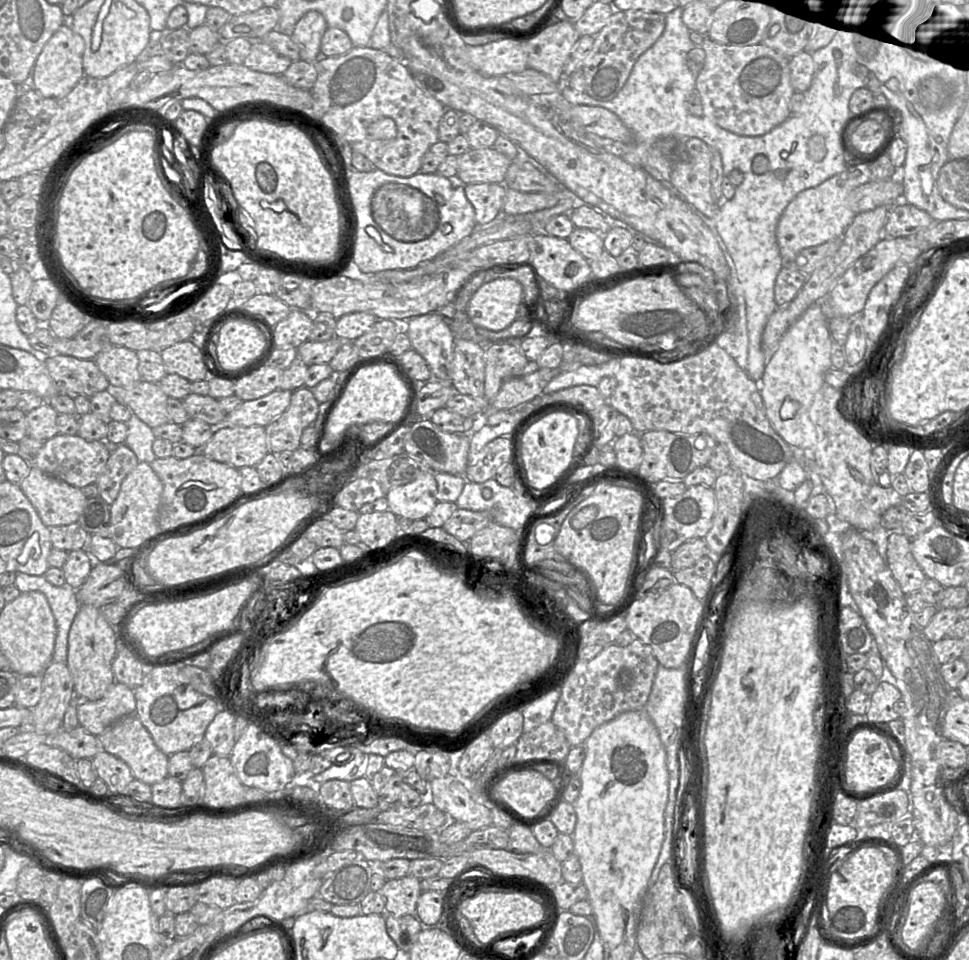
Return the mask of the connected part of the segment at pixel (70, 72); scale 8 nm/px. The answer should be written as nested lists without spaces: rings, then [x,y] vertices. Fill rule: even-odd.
[[[70,19],[51,36],[38,55],[31,73],[31,86],[46,98],[64,97],[83,77],[83,38],[73,31]]]

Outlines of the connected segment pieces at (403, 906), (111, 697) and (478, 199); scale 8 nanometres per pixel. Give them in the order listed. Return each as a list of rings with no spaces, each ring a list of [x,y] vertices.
[[[413,876],[387,880],[380,891],[385,900],[385,913],[395,916],[412,915],[419,919],[416,904],[421,895],[420,880]]]
[[[115,682],[102,698],[95,701],[79,700],[77,716],[79,725],[94,736],[99,736],[116,720],[134,714],[135,710],[134,689]]]
[[[468,184],[464,185],[467,199],[475,211],[477,226],[488,225],[500,218],[505,202],[504,184]]]

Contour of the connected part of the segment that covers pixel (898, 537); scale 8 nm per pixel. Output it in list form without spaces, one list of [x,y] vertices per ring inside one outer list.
[[[890,533],[887,565],[904,594],[917,591],[927,578],[911,552],[911,539],[903,533]]]

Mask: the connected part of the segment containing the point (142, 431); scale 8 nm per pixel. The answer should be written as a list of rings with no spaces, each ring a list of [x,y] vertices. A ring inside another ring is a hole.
[[[132,412],[127,424],[125,444],[135,453],[139,462],[151,463],[156,459],[152,445],[156,439],[153,430]]]

